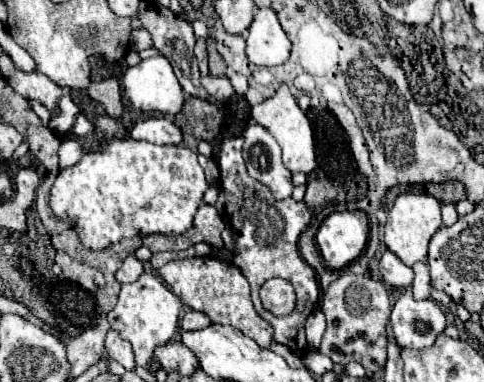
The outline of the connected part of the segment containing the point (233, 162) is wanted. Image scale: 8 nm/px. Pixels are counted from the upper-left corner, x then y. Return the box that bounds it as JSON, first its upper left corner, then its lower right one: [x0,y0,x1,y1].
[217,139,319,353]

